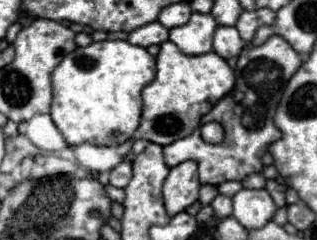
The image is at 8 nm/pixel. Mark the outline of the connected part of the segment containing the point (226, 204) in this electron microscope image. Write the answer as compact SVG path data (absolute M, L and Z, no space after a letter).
M217 194L215 200L211 202L211 206L213 206L213 210L215 210L215 214L217 214L219 218L227 218L227 216L231 216L231 198L229 198L229 196Z

